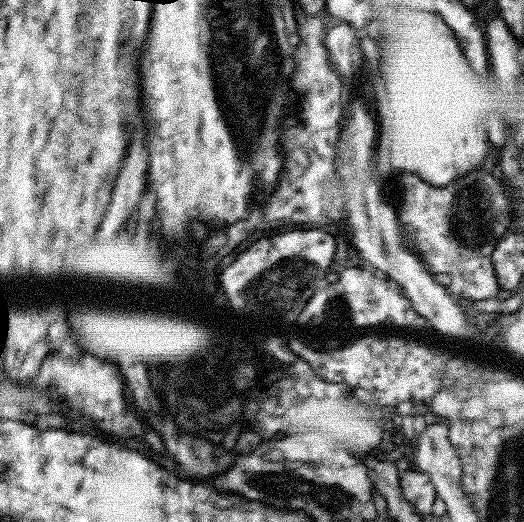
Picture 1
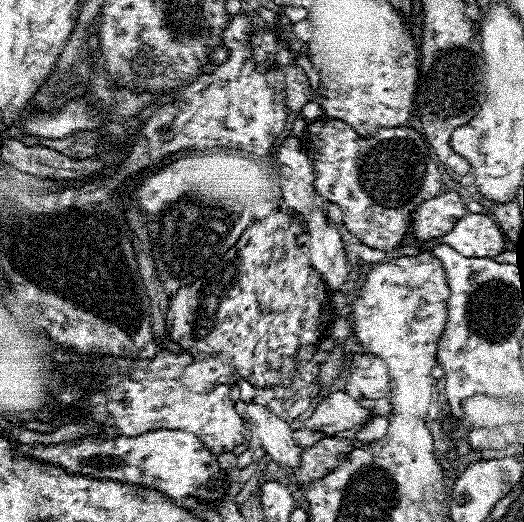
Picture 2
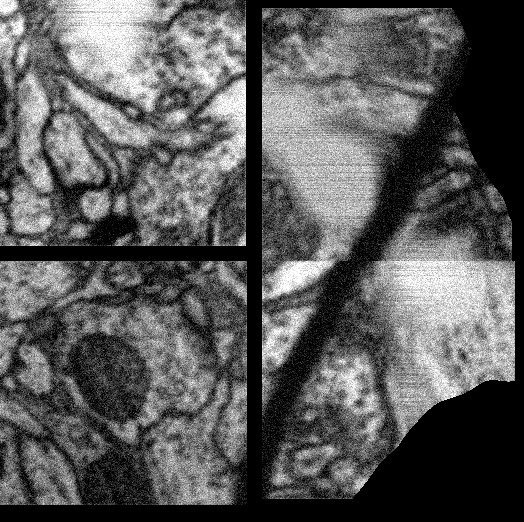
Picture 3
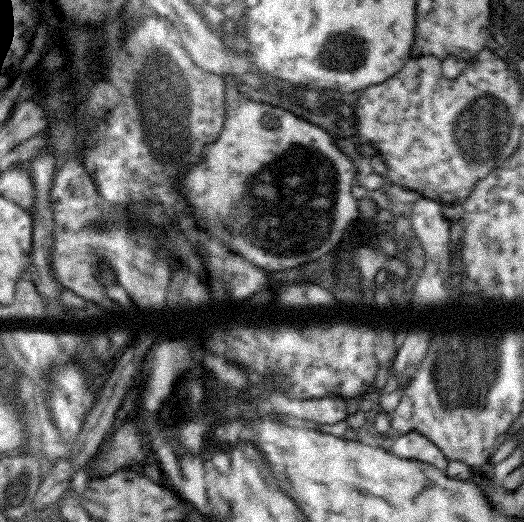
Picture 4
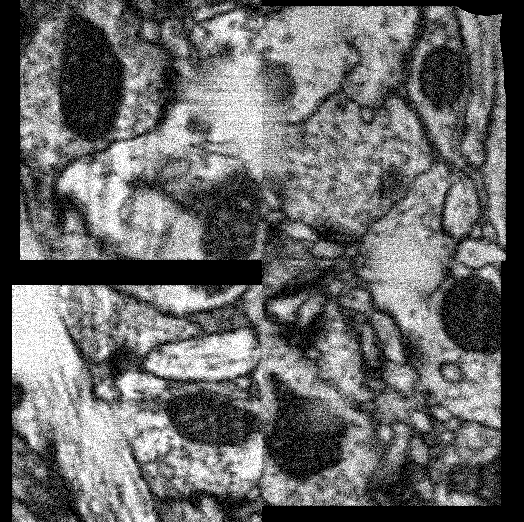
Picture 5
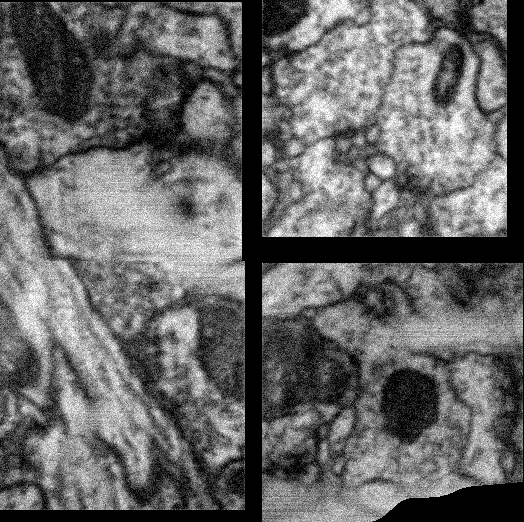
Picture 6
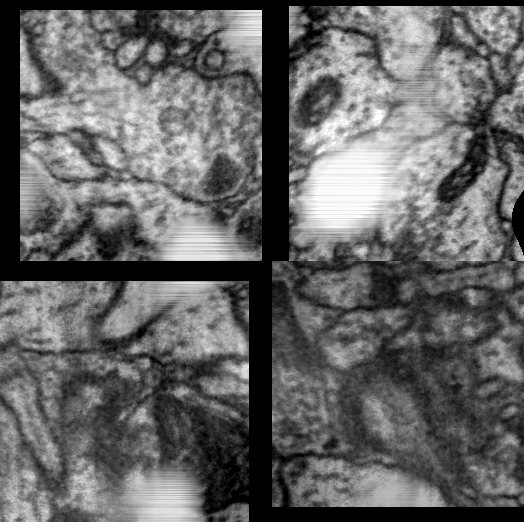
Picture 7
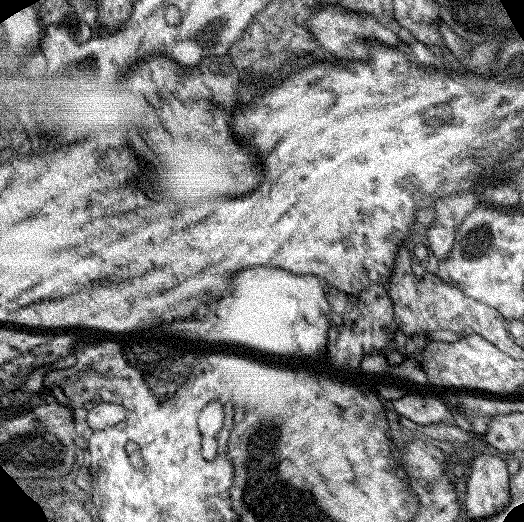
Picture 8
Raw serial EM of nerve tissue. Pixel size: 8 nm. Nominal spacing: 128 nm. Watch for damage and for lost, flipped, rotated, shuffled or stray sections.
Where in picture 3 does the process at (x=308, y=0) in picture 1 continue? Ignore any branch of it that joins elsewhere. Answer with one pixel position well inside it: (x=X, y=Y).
(x=307, y=464)

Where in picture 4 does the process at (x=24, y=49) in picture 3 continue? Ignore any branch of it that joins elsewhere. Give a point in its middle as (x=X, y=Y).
(x=390, y=401)

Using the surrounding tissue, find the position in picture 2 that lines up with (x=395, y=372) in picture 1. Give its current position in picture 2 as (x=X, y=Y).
(x=262, y=379)

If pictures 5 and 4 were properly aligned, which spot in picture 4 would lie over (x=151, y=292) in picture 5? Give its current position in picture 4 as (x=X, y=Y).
(x=253, y=257)

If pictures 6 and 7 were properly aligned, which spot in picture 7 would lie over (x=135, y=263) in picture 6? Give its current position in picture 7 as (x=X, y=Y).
(x=92, y=364)

